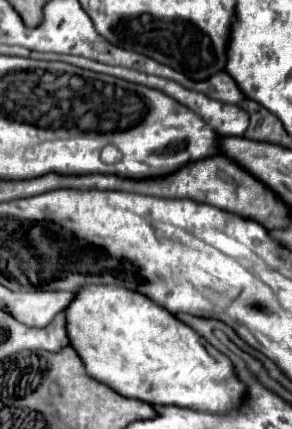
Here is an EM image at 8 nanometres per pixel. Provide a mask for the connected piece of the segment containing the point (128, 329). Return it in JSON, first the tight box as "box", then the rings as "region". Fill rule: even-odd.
{"box":[64,287,244,413],"region":[[[80,287],[64,313],[68,319],[70,345],[80,355],[88,375],[120,395],[136,397],[150,405],[178,405],[208,413],[224,413],[244,397],[244,385],[236,379],[230,359],[210,347],[192,327],[162,307],[156,307],[146,295],[124,291],[124,287]]]}

